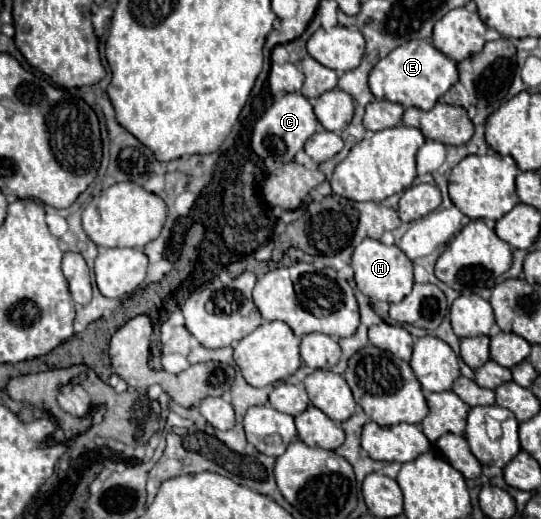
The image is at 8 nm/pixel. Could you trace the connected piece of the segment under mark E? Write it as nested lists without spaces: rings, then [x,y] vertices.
[[[414,39],[396,47],[390,55],[380,59],[370,71],[368,87],[376,99],[388,99],[402,107],[418,107],[430,111],[436,101],[458,81],[456,63],[442,55],[428,39]]]

